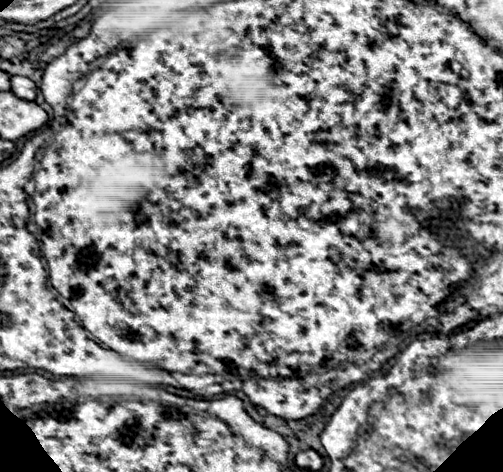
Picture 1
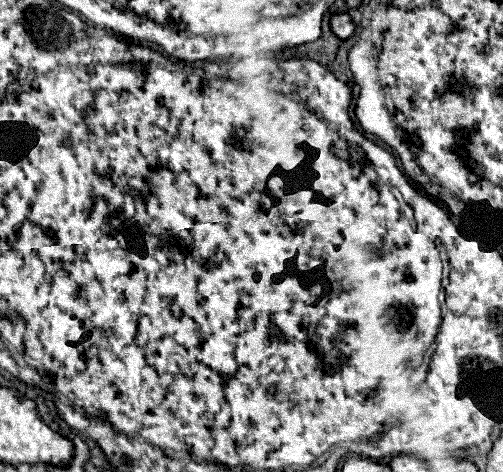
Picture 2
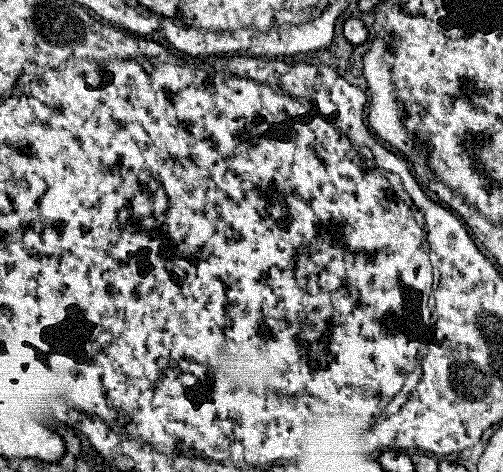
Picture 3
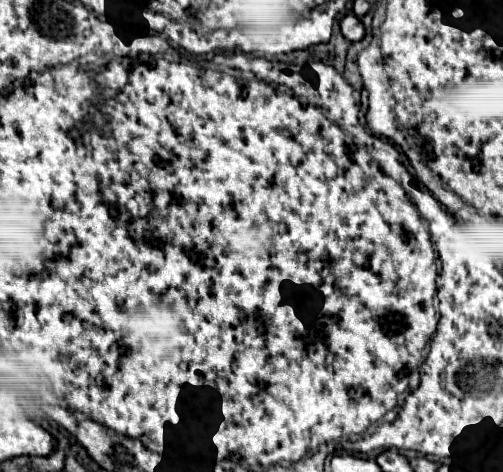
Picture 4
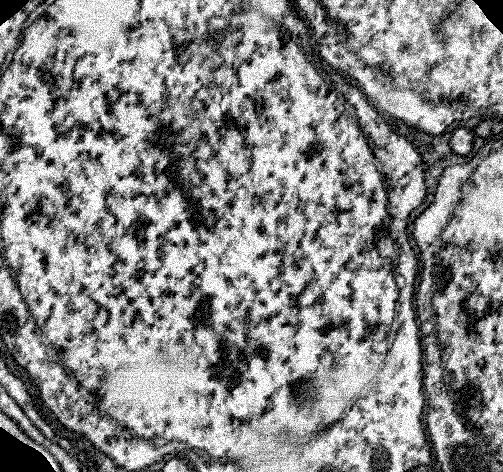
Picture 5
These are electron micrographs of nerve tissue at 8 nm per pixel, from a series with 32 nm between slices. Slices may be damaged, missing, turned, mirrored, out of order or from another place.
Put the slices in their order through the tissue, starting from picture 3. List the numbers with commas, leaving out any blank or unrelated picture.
3, 2, 5, 4, 1

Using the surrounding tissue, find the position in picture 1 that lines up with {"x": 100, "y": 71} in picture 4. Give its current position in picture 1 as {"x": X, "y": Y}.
{"x": 473, "y": 266}

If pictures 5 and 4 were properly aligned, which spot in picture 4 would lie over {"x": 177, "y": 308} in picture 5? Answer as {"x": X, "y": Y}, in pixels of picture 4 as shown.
{"x": 240, "y": 339}

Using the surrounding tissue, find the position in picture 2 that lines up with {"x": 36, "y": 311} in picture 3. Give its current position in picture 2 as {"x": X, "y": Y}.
{"x": 48, "y": 316}

